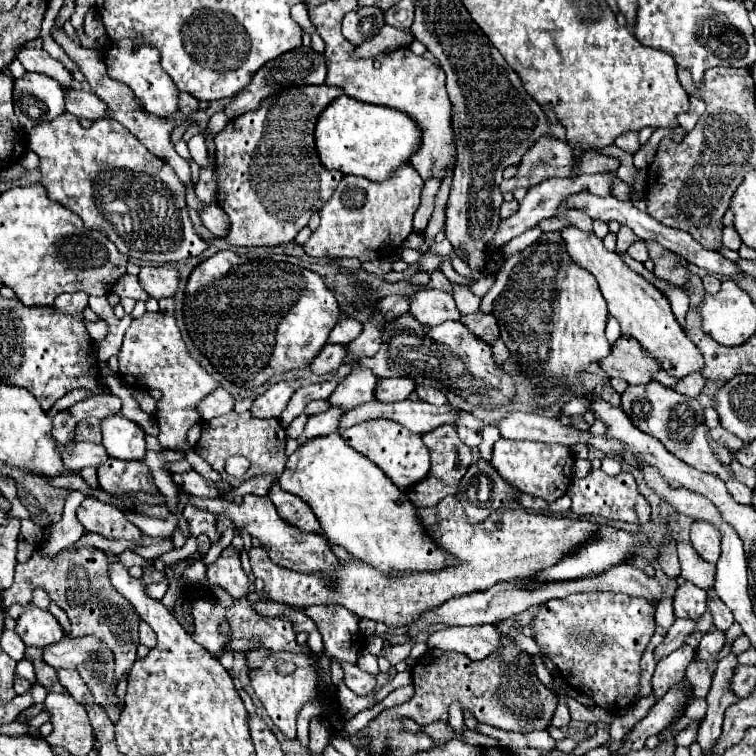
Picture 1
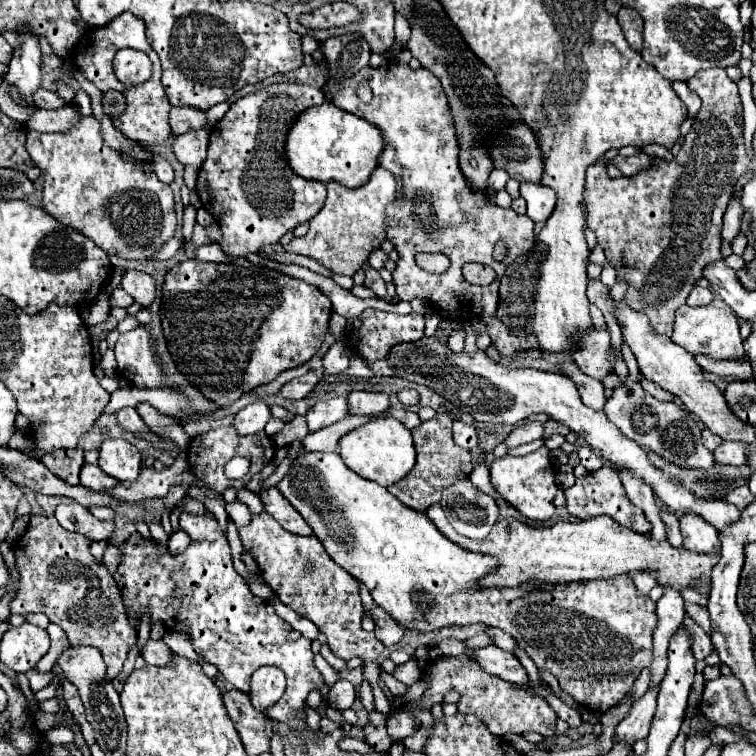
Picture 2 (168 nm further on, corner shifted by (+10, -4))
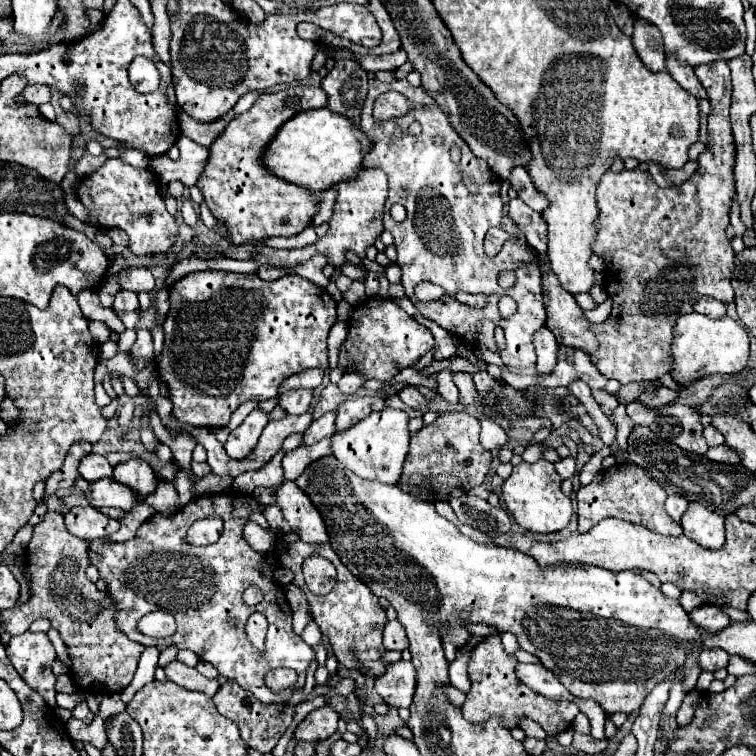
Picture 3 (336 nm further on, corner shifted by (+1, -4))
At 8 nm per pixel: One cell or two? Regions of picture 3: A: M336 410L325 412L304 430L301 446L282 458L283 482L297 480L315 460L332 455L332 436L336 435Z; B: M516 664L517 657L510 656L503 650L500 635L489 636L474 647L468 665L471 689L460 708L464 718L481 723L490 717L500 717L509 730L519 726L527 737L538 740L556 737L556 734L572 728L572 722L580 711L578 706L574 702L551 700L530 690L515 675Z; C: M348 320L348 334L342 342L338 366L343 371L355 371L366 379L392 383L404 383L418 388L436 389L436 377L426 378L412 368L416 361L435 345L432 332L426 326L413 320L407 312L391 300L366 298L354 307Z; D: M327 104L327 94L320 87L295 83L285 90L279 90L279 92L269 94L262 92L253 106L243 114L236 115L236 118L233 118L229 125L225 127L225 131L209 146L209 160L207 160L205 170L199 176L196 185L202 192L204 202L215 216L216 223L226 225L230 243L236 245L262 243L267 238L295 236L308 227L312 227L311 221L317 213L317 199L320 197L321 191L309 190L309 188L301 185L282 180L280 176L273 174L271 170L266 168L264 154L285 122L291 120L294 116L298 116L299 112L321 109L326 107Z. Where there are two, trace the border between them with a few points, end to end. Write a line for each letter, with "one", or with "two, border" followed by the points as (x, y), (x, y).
A: two, border (331, 437), (326, 436), (312, 444), (302, 445)
B: two, border (520, 726), (519, 721), (522, 718), (533, 719), (548, 736)
C: two, border (411, 367), (403, 367), (388, 381)
D: one

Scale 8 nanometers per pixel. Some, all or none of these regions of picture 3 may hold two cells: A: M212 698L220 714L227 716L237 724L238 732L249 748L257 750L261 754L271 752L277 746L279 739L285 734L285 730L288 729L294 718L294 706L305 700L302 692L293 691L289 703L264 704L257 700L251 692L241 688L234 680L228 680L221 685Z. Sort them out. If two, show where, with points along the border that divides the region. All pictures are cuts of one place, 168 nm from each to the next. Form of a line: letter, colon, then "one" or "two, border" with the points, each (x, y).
A: one

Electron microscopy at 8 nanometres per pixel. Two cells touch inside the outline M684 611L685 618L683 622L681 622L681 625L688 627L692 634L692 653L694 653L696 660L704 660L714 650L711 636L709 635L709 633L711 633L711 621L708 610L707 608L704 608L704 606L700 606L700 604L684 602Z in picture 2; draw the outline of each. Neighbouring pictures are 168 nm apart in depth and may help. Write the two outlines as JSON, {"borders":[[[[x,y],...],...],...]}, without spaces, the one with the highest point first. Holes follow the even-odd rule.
{"borders":[[[[684,602],[684,611],[685,615],[694,620],[695,624],[701,626],[706,633],[711,633],[711,621],[707,608],[700,606],[700,604]]],[[[685,615],[681,625],[688,627],[692,634],[693,641],[691,650],[692,653],[694,653],[696,660],[706,659],[706,657],[714,650],[709,633],[706,633],[701,626],[695,624],[694,620],[689,619],[689,616],[687,615]]]]}

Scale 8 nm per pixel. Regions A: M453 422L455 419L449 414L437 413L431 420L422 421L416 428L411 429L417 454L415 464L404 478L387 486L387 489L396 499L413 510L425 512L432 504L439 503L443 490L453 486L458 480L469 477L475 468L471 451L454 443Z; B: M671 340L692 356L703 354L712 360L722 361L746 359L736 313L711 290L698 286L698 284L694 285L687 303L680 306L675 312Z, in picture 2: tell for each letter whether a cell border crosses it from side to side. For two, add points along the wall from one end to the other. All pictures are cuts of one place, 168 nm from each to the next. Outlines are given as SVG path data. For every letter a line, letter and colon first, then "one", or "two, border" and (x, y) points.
A: one
B: two, border (715, 296), (709, 303), (702, 306), (692, 306), (687, 302)

